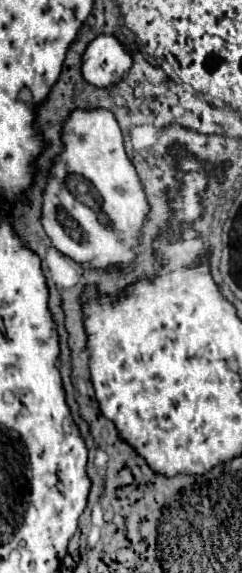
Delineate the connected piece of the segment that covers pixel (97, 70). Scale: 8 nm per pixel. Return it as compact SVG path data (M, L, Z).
M98 35L82 57L82 75L90 85L112 87L130 71L132 55L114 35Z

